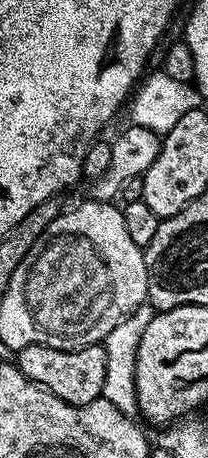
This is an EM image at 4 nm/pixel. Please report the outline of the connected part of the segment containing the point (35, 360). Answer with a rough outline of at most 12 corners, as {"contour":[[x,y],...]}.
{"contour":[[105,344],[29,345],[18,370],[69,405],[102,396]]}

